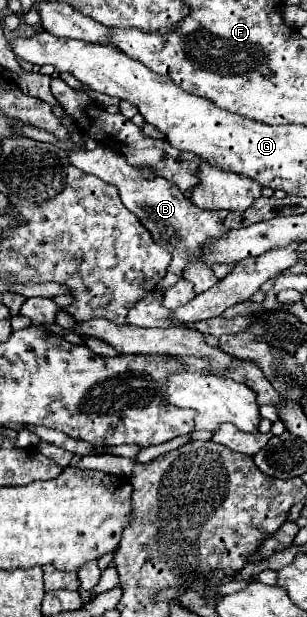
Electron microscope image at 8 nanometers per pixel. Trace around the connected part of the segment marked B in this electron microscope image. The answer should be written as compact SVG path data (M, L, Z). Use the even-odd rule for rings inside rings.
M97 147L93 151L79 149L79 151L69 151L67 157L69 157L69 163L75 165L77 169L115 185L121 191L123 205L131 213L137 215L137 219L151 233L153 241L157 245L161 245L173 257L165 279L157 285L159 291L167 291L169 287L173 287L179 281L179 277L183 275L183 267L205 251L203 245L209 239L219 239L229 233L229 227L225 227L227 211L207 213L203 209L195 209L195 205L191 205L191 201L171 181L167 181L163 177L145 179L135 167L127 165L127 161L121 157L121 153L115 153L113 149L107 149L107 147Z

